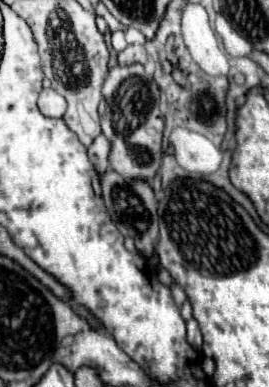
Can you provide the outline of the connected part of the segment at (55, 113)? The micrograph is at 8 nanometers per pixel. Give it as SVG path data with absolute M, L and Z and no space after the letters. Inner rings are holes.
M43 89L41 95L39 95L37 105L39 105L39 111L47 117L61 117L67 109L65 99L59 93L55 93L53 89Z

